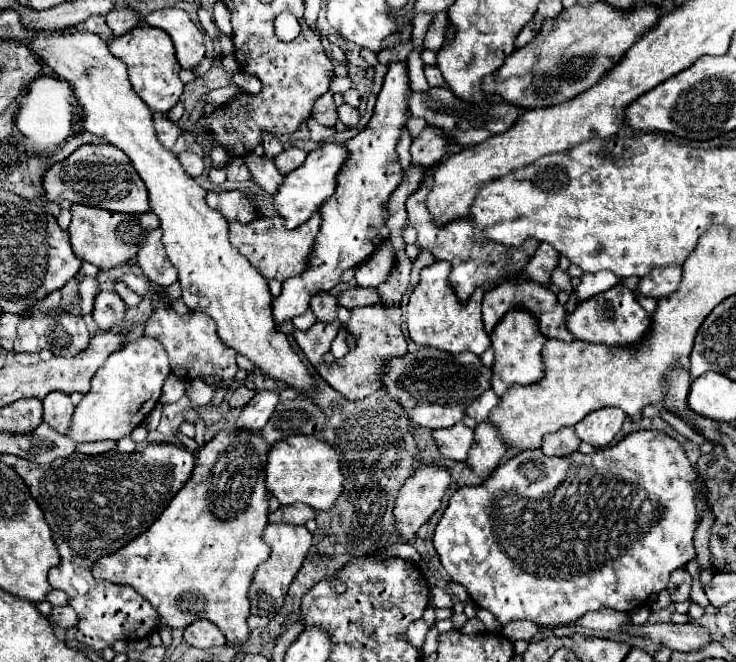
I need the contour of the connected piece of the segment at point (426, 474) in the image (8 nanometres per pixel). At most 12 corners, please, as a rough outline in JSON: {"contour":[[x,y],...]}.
{"contour":[[421,464],[403,484],[397,530],[411,538],[451,484],[445,466]]}

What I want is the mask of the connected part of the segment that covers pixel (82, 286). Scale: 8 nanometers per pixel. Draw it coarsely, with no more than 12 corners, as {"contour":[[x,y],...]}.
{"contour":[[78,272],[81,314],[92,312],[99,282]]}

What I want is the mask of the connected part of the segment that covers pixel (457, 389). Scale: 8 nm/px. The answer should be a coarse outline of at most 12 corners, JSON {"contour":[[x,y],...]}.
{"contour":[[471,352],[391,358],[383,384],[415,426],[463,422],[491,390]]}

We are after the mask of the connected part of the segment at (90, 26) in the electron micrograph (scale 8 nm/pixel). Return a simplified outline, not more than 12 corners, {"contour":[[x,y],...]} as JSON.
{"contour":[[105,16],[89,18],[77,26],[65,28],[65,32],[89,30],[103,40],[111,38],[111,30],[105,24]]}

